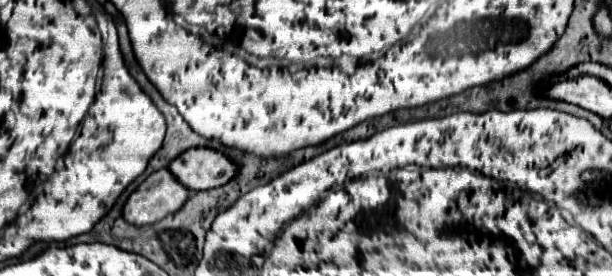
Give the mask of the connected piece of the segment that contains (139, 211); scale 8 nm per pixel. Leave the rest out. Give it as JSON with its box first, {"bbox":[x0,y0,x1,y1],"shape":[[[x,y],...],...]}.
{"bbox":[124,168,190,226],"shape":[[[168,168],[150,174],[124,206],[124,218],[134,226],[154,224],[178,212],[188,200],[190,190],[172,176]]]}

